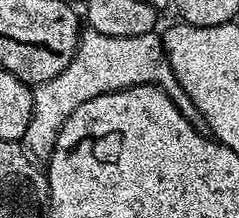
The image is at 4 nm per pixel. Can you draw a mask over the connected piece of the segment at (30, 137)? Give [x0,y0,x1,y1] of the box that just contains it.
[23,30,204,161]

